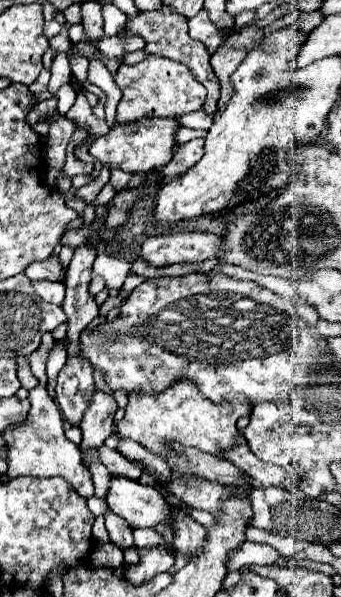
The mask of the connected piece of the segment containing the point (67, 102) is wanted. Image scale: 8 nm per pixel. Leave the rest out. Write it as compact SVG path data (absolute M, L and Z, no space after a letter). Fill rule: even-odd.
M63 85L63 87L55 93L55 97L57 101L59 101L59 109L57 109L57 111L59 111L61 115L65 115L65 113L69 111L69 107L75 103L76 93L69 85Z

